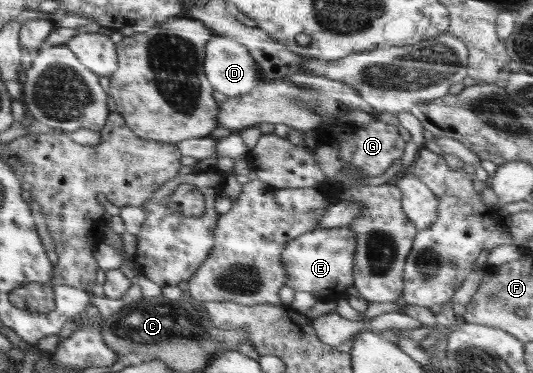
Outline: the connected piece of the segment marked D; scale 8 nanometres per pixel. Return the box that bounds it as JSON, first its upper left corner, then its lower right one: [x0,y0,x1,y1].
[203,34,258,97]

